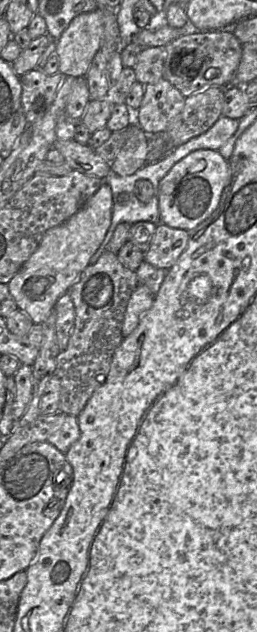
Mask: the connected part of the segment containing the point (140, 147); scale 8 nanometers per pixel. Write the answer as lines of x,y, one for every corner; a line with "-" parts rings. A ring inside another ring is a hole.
130,125
123,130
127,131
127,140
111,163
111,171
128,176
147,164
148,134
139,125

